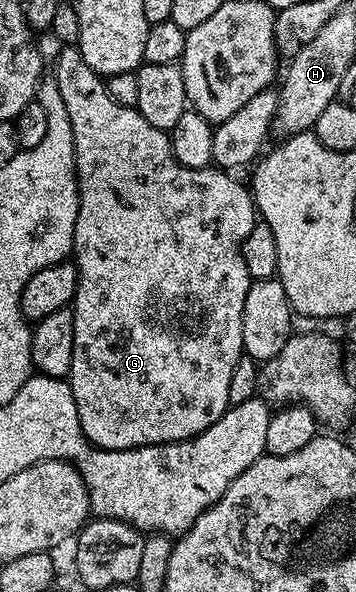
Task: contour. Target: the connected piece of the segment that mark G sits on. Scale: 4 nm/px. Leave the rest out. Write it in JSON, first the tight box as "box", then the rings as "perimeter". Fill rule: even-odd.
{"box":[52,47,256,449],"perimeter":[[[76,47],[59,48],[58,58],[54,61],[54,73],[52,79],[60,87],[60,96],[64,99],[64,107],[68,107],[68,120],[72,123],[72,135],[74,136],[74,170],[78,176],[78,214],[76,215],[76,227],[74,228],[74,248],[72,250],[73,264],[78,266],[78,286],[74,292],[74,300],[72,308],[74,311],[74,338],[72,339],[72,363],[70,364],[70,372],[68,380],[70,382],[70,390],[72,391],[72,399],[76,399],[76,411],[80,415],[80,427],[84,431],[87,441],[91,445],[97,445],[100,449],[135,449],[136,447],[144,447],[145,445],[167,445],[168,443],[176,443],[177,441],[188,441],[191,437],[196,437],[204,432],[208,427],[212,427],[212,423],[216,423],[216,419],[223,417],[230,408],[230,400],[228,399],[228,382],[232,380],[232,371],[236,371],[236,363],[242,358],[242,340],[244,339],[244,327],[242,326],[242,316],[244,315],[244,299],[248,295],[248,287],[251,283],[251,275],[248,267],[244,263],[244,255],[242,248],[244,247],[244,239],[248,239],[248,231],[252,231],[252,227],[256,223],[256,210],[254,207],[254,199],[249,188],[246,189],[237,181],[237,176],[231,175],[229,172],[223,171],[217,167],[207,167],[204,169],[189,169],[180,164],[174,158],[174,152],[170,146],[170,138],[167,130],[157,129],[152,127],[152,123],[148,123],[148,119],[144,119],[144,115],[140,115],[137,108],[121,105],[116,103],[116,99],[112,99],[112,95],[108,95],[106,90],[106,81],[99,77],[96,71],[92,71],[92,67],[88,67],[88,63],[84,63],[84,55]]]}

